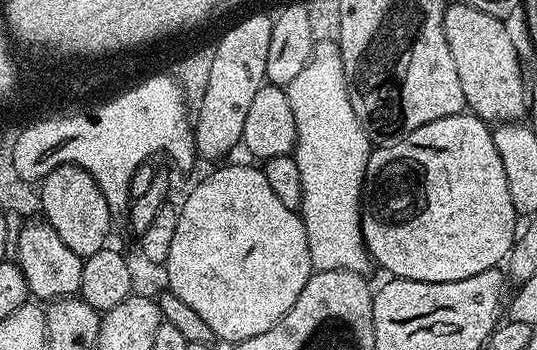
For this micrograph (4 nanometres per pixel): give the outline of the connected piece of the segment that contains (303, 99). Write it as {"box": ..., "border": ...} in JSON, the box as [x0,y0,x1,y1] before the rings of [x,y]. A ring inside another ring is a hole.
{"box":[286,42,374,272],"border":[[[317,42],[313,46],[310,61],[302,69],[302,73],[298,73],[298,77],[294,77],[294,81],[287,84],[286,90],[290,97],[290,109],[294,111],[296,126],[294,158],[298,165],[298,173],[302,173],[302,201],[298,214],[306,229],[312,266],[316,271],[367,272],[367,267],[370,267],[370,256],[364,247],[360,228],[360,196],[364,186],[366,165],[368,158],[372,156],[374,143],[358,121],[354,105],[350,105],[339,46],[335,42]]]}

